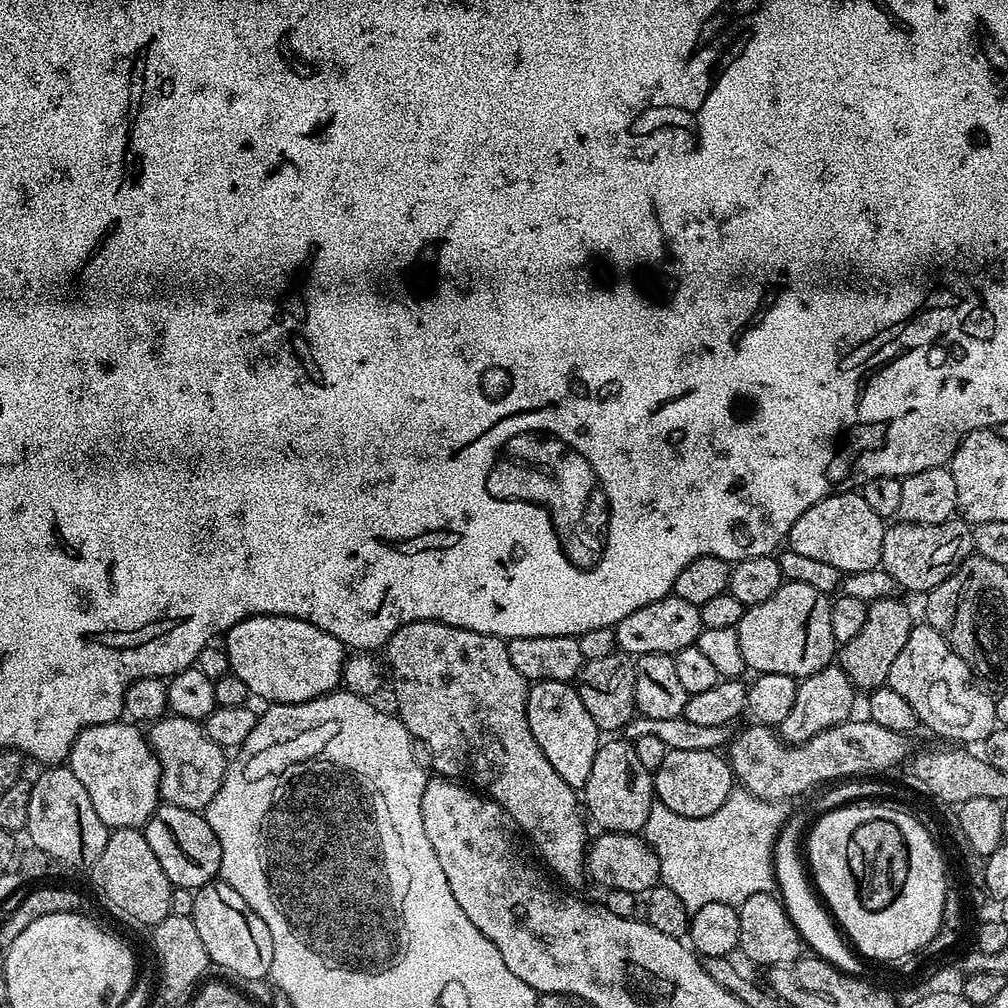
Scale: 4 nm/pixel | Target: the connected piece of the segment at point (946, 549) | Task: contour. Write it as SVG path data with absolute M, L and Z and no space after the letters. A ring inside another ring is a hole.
M963 518L929 524L906 524L885 527L880 564L892 575L897 585L914 592L927 594L937 588L964 560L973 555L972 534L974 528Z

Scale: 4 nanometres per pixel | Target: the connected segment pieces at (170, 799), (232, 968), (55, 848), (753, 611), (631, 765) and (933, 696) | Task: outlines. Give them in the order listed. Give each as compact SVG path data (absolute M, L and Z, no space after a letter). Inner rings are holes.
M175 714L165 715L151 725L150 743L160 759L160 794L167 803L191 812L203 813L218 794L230 767L225 749L208 733L201 721Z
M223 879L204 884L195 889L195 894L191 917L194 926L198 926L198 935L202 938L202 946L206 946L209 961L244 980L260 980L263 976L265 979L272 971L274 958L274 942L266 922L262 922L262 918L246 906L246 898Z
M48 766L37 780L31 781L30 814L28 815L28 827L26 835L29 836L31 847L48 856L53 856L65 866L80 868L90 866L102 854L102 850L108 841L109 828L98 818L98 810L94 810L94 802L90 802L90 794L82 782L78 782L78 774L74 774L67 766Z
M793 580L785 582L773 596L766 598L766 602L745 607L744 617L735 630L742 646L745 665L751 671L753 668L753 673L756 674L765 672L803 678L829 667L838 652L832 625L832 600L825 593L814 590L814 586Z
M608 738L601 743L598 754L594 754L590 778L584 783L582 800L591 823L596 823L604 832L636 834L644 829L654 801L654 776L642 766L633 741Z
M927 622L917 623L912 629L910 638L906 638L906 646L898 653L894 666L890 666L887 687L893 688L916 712L917 721L925 724L936 736L945 736L948 740L958 740L961 745L968 746L971 740L982 742L998 726L996 719L996 701L993 693L983 692L978 685L972 681L974 669L967 660L954 651L947 635L938 628L933 628Z

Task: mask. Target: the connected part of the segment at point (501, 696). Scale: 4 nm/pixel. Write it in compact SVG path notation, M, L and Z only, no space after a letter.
M419 620L418 622L410 622L406 626L402 626L389 638L386 645L388 660L392 663L392 676L396 679L396 704L400 707L398 715L409 734L419 741L419 743L421 740L428 747L428 752L432 755L432 764L440 771L437 773L441 777L463 778L465 781L473 780L473 782L468 782L471 782L477 789L483 790L491 799L495 800L504 809L507 819L511 823L513 820L528 835L528 840L536 847L537 854L548 863L549 869L547 868L547 871L557 881L565 880L568 884L580 884L583 882L584 876L586 880L586 853L590 847L590 835L588 836L589 825L586 823L586 816L582 811L582 800L578 795L577 789L568 785L562 779L561 775L558 774L558 770L554 770L554 766L550 764L546 758L546 754L542 752L538 742L534 738L534 734L530 730L530 722L528 721L528 690L530 680L529 677L520 671L519 666L516 665L513 649L511 647L507 648L507 646L509 647L499 636L482 634L469 628L459 628L453 624L443 624L440 620Z

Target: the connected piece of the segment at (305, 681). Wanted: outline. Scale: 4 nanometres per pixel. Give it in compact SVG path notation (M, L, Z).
M248 616L226 633L226 647L231 675L246 682L253 697L261 696L272 704L301 704L326 696L341 687L346 661L346 648L326 630L293 616Z

